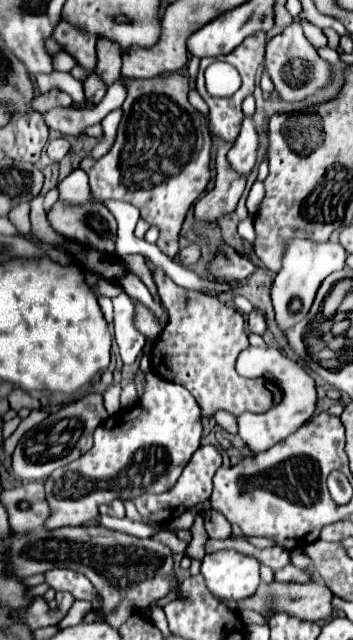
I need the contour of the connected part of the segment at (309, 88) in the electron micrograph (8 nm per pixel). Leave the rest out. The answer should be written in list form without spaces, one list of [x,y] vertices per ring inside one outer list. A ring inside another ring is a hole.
[[[296,21],[268,41],[264,71],[272,79],[278,97],[288,103],[304,101],[318,91],[324,91],[332,83],[332,65],[318,55],[318,49],[304,37]]]

